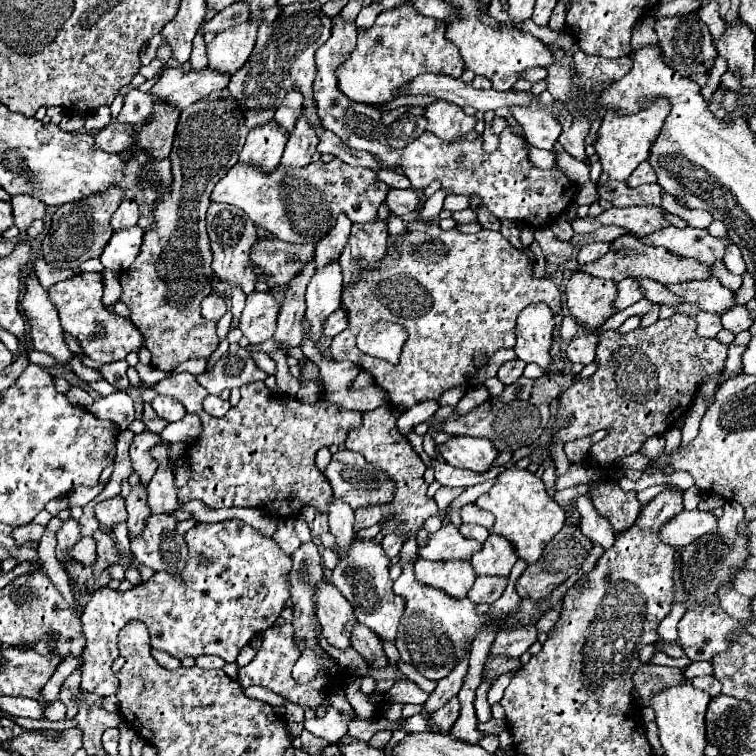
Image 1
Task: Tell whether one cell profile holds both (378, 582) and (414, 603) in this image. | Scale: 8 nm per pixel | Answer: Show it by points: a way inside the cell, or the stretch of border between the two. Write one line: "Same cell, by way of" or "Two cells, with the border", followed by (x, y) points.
Two cells, with the border (394, 582), (393, 592), (405, 601), (405, 611), (399, 620), (394, 643)

